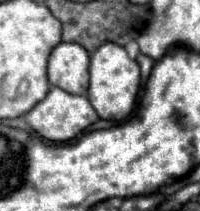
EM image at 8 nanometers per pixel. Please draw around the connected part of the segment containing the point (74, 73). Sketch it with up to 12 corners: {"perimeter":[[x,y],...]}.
{"perimeter":[[61,42],[49,56],[49,82],[87,94],[89,54]]}

